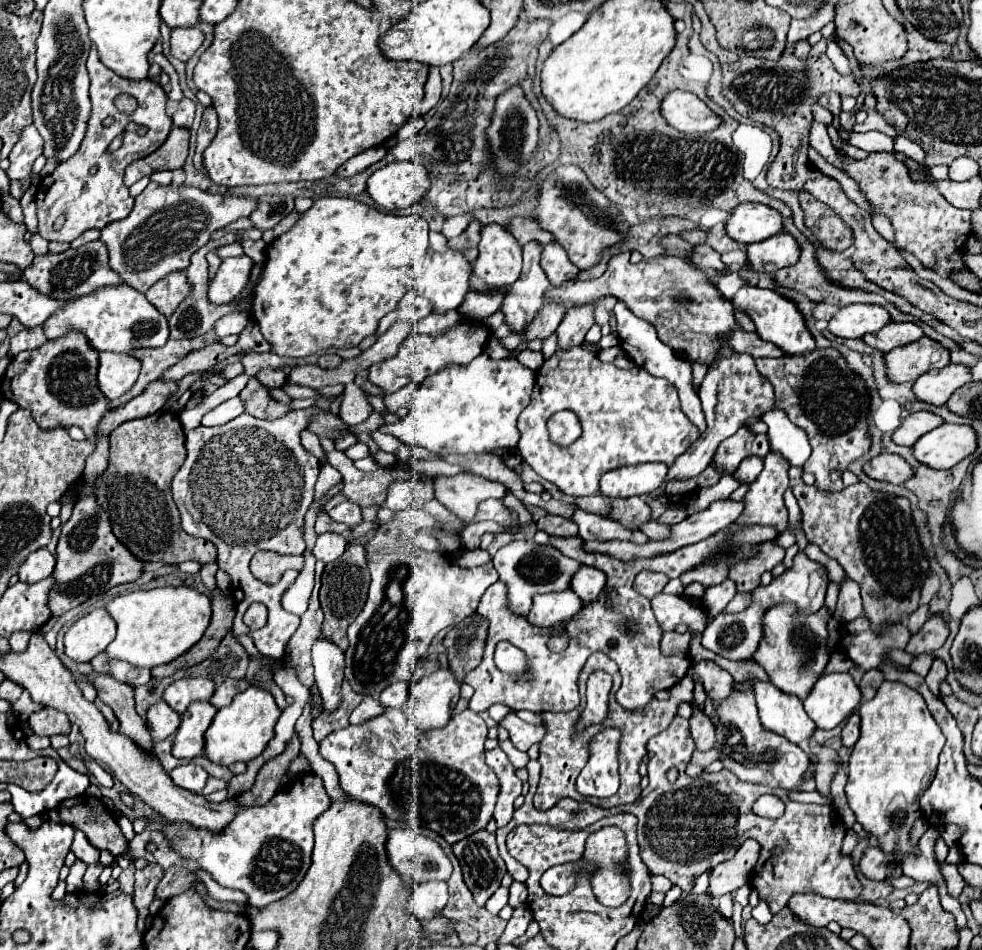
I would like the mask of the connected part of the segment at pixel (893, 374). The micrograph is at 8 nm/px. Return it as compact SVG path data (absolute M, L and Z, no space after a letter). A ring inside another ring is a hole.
M922 336L912 344L890 350L886 354L886 364L888 364L888 376L894 382L908 382L916 380L920 374L932 368L948 366L950 350L936 340Z

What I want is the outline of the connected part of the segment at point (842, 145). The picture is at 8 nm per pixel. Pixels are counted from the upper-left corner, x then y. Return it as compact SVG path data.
M832 124L827 126L828 134L837 149L842 150L846 155L850 156L851 158L861 160L868 156L868 153L864 150L861 150L849 143L842 141L839 136L837 130L833 127Z

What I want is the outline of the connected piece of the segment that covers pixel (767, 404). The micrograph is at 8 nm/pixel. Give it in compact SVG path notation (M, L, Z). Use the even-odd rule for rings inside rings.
M728 334L720 338L720 350L716 352L714 362L708 366L708 372L704 376L704 382L702 382L698 394L700 394L700 400L702 400L702 410L704 410L708 428L688 448L688 452L684 452L674 462L674 466L668 470L668 480L672 480L672 478L692 478L692 476L700 474L700 470L704 470L704 466L708 466L708 462L712 460L712 456L714 456L714 452L716 452L716 448L722 440L736 434L736 430L748 418L762 416L768 410L772 410L774 404L776 404L772 384L756 370L754 358L750 354L740 354L732 348Z

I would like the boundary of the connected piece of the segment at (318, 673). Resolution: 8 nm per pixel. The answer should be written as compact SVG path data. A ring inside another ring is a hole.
M316 640L312 646L312 662L324 710L334 710L340 702L340 684L344 680L344 652L334 642Z

